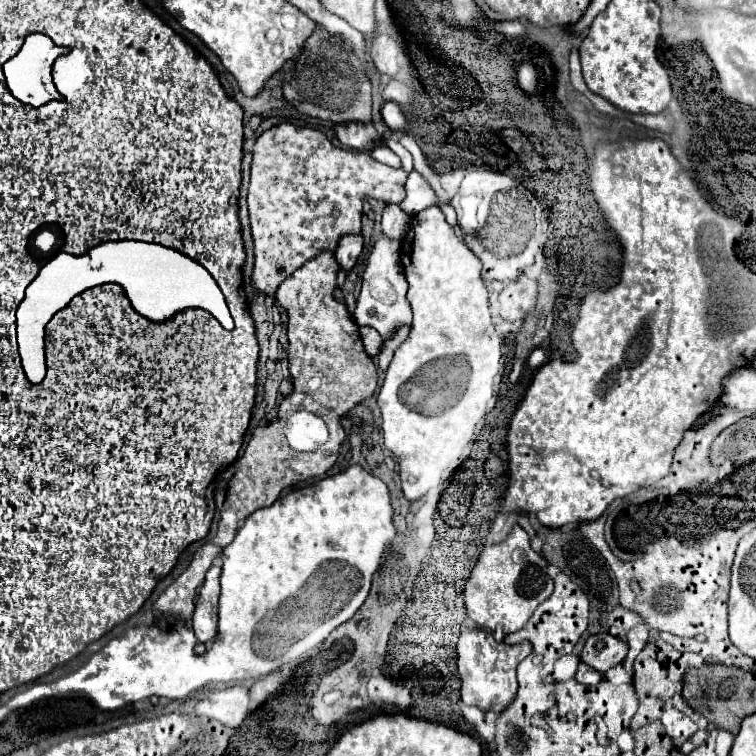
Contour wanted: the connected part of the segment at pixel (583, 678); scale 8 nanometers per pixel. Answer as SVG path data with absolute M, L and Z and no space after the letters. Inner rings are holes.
M579 662L579 670L577 670L575 678L577 678L577 682L581 682L581 684L595 686L595 684L599 684L599 682L603 680L603 674L599 674L597 670L589 668L585 662Z

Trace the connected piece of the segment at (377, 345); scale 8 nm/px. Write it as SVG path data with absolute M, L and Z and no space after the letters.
M359 326L359 334L361 334L361 340L365 344L367 354L369 356L377 356L381 352L381 346L383 346L381 334L371 326Z

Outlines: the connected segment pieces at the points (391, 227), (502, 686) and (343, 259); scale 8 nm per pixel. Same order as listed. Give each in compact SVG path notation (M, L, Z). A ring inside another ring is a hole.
M387 206L383 212L383 234L391 240L403 240L409 232L411 216L407 216L399 206Z
M463 628L457 642L457 668L461 676L461 700L483 710L501 712L513 702L517 692L517 666L531 652L531 642L509 646L497 642L491 632L483 628Z
M345 236L339 242L335 258L343 270L351 270L355 268L361 250L363 250L363 236Z

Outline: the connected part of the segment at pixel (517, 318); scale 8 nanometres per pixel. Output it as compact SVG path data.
M519 276L515 282L507 282L503 292L499 294L501 304L501 318L507 322L521 322L535 310L537 302L537 282Z

